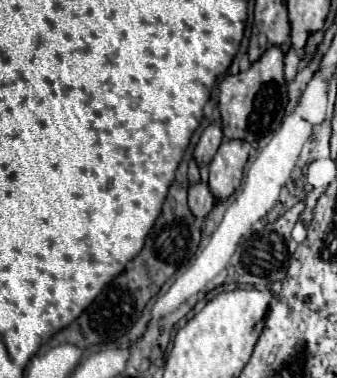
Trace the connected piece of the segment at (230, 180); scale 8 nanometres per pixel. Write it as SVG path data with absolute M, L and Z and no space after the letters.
M223 141L209 165L209 189L215 201L223 201L241 185L243 167L249 159L245 141Z

